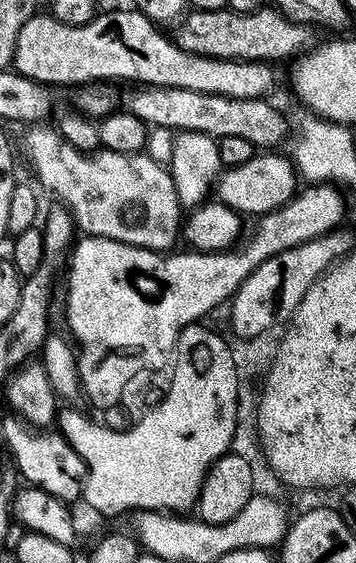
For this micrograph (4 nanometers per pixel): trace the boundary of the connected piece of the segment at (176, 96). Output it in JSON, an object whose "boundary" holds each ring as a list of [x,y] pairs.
{"boundary":[[[164,86],[140,87],[134,91],[126,99],[125,110],[153,128],[162,126],[177,132],[202,131],[217,139],[235,135],[258,149],[277,148],[286,135],[285,117],[263,98],[230,99],[229,96],[206,95],[204,92],[187,91],[186,88]]]}

